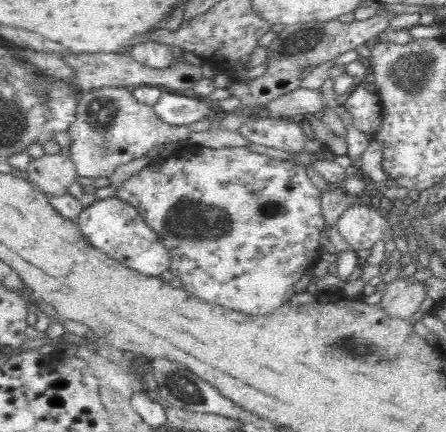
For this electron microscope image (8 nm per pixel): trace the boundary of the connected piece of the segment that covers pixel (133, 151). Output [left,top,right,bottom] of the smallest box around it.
[69,87,190,178]

